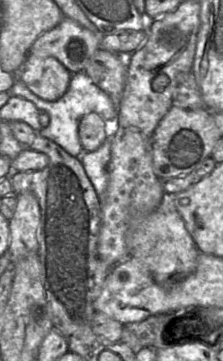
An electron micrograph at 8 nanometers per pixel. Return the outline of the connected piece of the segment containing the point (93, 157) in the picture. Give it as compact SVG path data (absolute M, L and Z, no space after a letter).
M107 136L103 144L95 151L83 151L77 158L82 162L98 197L101 197L108 185L108 165L111 157L111 137Z

